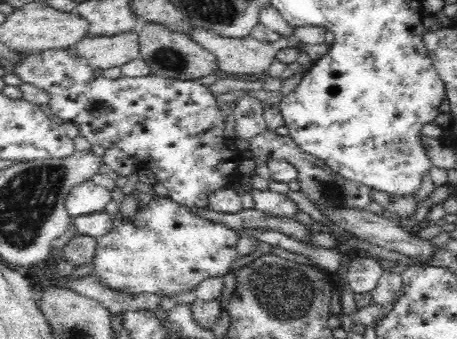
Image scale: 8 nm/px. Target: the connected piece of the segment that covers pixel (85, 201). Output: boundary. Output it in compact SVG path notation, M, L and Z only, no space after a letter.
M88 180L69 192L65 207L71 217L83 217L104 211L110 200L112 200L110 191Z

